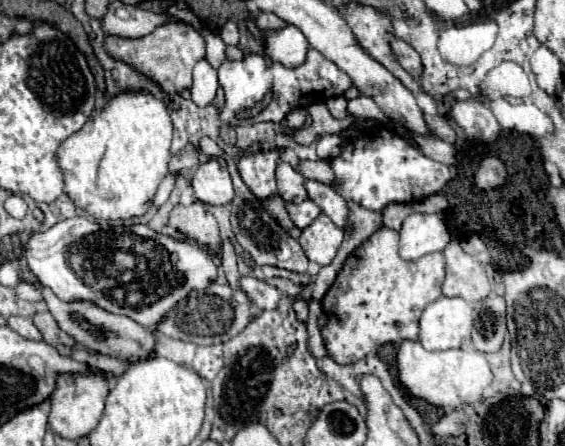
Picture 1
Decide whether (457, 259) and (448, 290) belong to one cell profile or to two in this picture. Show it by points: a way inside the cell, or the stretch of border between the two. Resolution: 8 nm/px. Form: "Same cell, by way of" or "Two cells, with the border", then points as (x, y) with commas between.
Same cell, by way of (458, 276)

